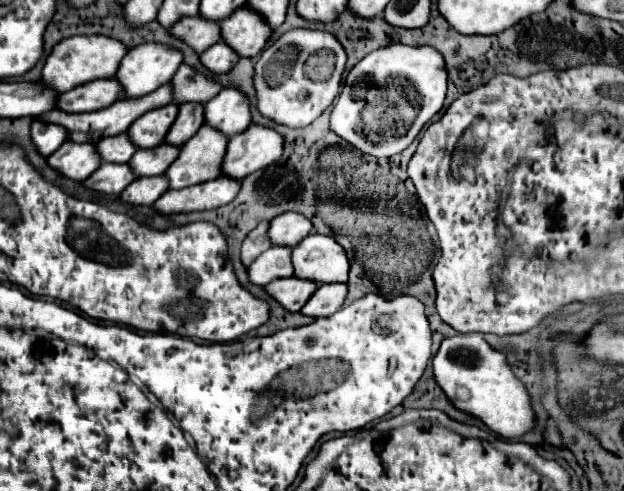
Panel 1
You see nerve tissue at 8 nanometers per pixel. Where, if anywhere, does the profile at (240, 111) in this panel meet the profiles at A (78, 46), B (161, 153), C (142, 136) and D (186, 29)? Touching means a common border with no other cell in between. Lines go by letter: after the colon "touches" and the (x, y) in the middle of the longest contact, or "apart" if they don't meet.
A: apart
B: apart
C: apart
D: apart

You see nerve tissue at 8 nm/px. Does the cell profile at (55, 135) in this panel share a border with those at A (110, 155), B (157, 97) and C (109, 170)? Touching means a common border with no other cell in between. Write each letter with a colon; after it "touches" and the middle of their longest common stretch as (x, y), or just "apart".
A: apart
B: touches (56, 124)
C: apart

